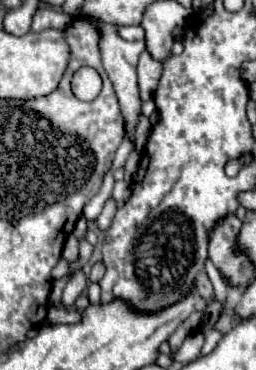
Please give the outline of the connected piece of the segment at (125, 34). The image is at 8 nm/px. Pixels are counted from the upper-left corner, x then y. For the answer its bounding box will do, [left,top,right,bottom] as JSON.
[117,26,145,40]

